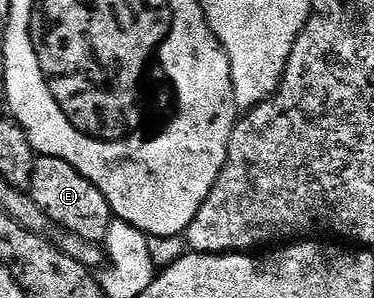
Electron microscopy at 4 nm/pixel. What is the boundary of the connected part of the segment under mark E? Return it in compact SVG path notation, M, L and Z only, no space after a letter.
M49 154L37 157L30 183L30 193L39 204L45 215L52 217L65 229L79 234L82 238L91 239L92 233L103 232L114 220L112 206L102 191L89 178L82 176L78 168L74 168L66 160L55 158Z

